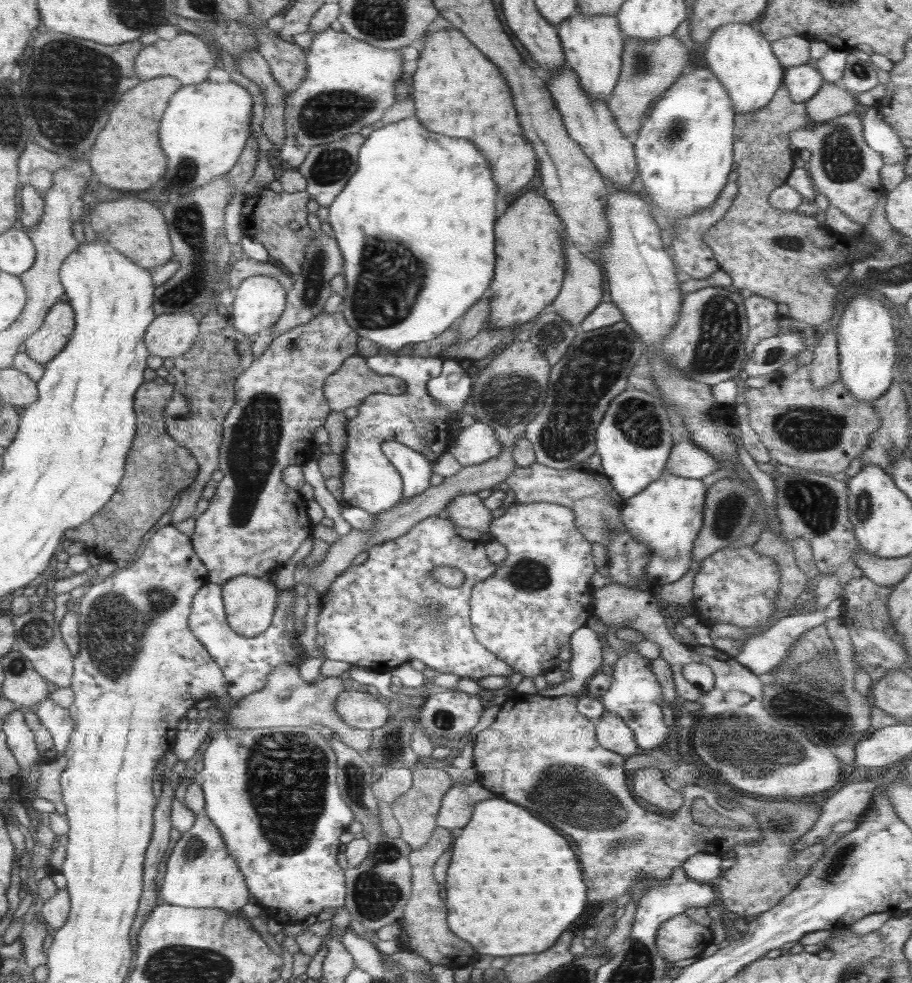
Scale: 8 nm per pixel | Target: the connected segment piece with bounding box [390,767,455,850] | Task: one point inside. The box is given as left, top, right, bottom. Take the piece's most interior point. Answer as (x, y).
(416, 811)

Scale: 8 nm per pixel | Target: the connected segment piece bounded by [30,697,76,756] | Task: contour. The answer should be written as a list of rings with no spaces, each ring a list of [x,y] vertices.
[[[48,697],[46,701],[38,702],[36,706],[32,706],[30,711],[34,712],[40,723],[50,731],[55,750],[59,756],[62,756],[68,749],[73,730],[76,728],[69,710],[57,706],[53,699]]]

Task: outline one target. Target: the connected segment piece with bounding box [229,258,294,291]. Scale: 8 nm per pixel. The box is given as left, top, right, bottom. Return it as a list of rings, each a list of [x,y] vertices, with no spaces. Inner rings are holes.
[[[247,258],[245,260],[238,260],[232,264],[229,278],[230,288],[236,289],[246,278],[259,275],[278,280],[283,288],[288,291],[292,288],[292,285],[294,285],[294,276],[283,274],[280,268],[276,268],[276,266],[268,262],[258,263],[256,260]]]

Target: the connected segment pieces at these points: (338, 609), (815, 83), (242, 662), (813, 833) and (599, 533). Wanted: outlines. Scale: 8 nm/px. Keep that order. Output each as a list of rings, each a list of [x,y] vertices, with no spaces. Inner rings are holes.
[[[430,516],[424,520],[418,521],[418,524],[410,528],[406,534],[402,534],[402,536],[398,536],[398,538],[394,538],[394,540],[382,542],[382,544],[378,544],[378,546],[372,546],[372,548],[368,550],[368,558],[365,562],[362,562],[362,564],[358,564],[357,566],[350,565],[344,572],[341,572],[334,579],[334,582],[330,584],[328,590],[321,597],[322,606],[320,613],[318,614],[318,621],[316,622],[316,630],[318,631],[318,634],[324,636],[325,644],[323,646],[323,652],[326,654],[326,659],[349,662],[356,667],[364,667],[388,673],[391,673],[397,666],[409,663],[410,660],[421,660],[426,667],[430,668],[429,673],[431,673],[431,669],[433,669],[434,672],[437,671],[436,673],[456,674],[459,678],[469,678],[476,682],[488,676],[510,677],[514,673],[512,667],[510,667],[508,663],[498,658],[489,650],[486,650],[484,645],[476,640],[470,622],[469,595],[472,587],[481,580],[490,578],[490,576],[496,572],[498,564],[490,562],[490,559],[486,556],[485,542],[466,540],[463,537],[460,537],[460,535],[456,533],[454,526],[455,524],[452,519],[444,519],[438,516]],[[436,566],[452,566],[452,568],[458,568],[465,577],[464,582],[462,582],[462,585],[458,586],[458,588],[444,586],[430,575],[430,572],[432,572]]]
[[[808,63],[785,69],[783,84],[794,102],[805,103],[818,93],[823,76]]]
[[[204,583],[192,601],[190,607],[190,618],[188,626],[192,634],[204,645],[204,648],[210,653],[212,660],[221,668],[227,685],[227,694],[235,698],[236,701],[261,690],[265,686],[266,676],[274,667],[278,665],[296,665],[301,664],[300,654],[296,652],[296,646],[292,644],[292,638],[286,634],[286,624],[284,617],[286,613],[294,614],[296,600],[288,590],[280,592],[277,599],[277,608],[273,614],[271,625],[262,634],[254,638],[244,638],[236,634],[228,620],[222,600],[222,587],[219,584]]]
[[[854,780],[840,787],[824,802],[816,825],[798,838],[794,849],[800,851],[808,845],[814,845],[816,841],[826,840],[832,832],[832,827],[840,820],[858,821],[869,805],[874,788],[876,780]]]
[[[538,462],[528,467],[520,467],[514,465],[512,473],[506,478],[509,488],[515,494],[515,501],[517,503],[530,504],[534,502],[551,502],[554,504],[567,506],[572,510],[574,514],[574,522],[576,528],[584,535],[584,538],[591,543],[599,542],[603,546],[610,543],[610,533],[614,532],[614,529],[622,529],[622,522],[620,511],[623,506],[623,500],[614,491],[612,484],[608,482],[605,475],[600,473],[594,473],[592,471],[580,471],[572,470],[554,470],[553,468],[544,466]]]

